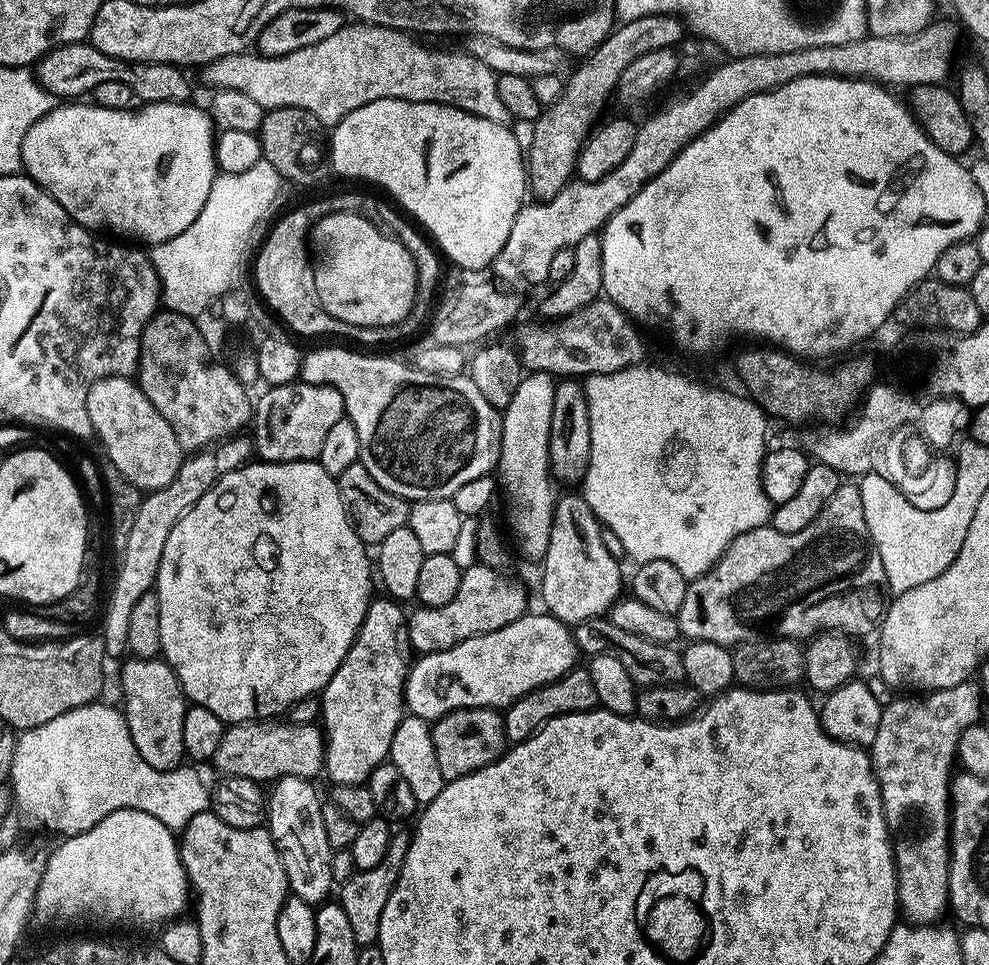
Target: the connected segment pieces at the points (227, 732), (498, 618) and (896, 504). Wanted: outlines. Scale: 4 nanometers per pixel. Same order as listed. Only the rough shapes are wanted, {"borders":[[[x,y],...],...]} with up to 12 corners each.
{"borders":[[[312,722],[225,727],[212,756],[224,776],[275,782],[325,771]],[[475,562],[446,606],[417,607],[408,641],[441,652],[529,611],[528,592]],[[885,478],[858,483],[866,524],[897,596],[949,568],[970,512],[918,524]]]}

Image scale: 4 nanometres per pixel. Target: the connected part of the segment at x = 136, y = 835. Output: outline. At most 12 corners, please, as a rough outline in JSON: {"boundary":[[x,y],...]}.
{"boundary":[[133,808],[59,841],[35,923],[185,915],[178,836]]}

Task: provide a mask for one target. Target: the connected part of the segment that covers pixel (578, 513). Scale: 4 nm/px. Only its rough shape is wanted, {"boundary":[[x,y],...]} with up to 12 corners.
{"boundary":[[586,498],[557,499],[540,592],[569,626],[621,599]]}

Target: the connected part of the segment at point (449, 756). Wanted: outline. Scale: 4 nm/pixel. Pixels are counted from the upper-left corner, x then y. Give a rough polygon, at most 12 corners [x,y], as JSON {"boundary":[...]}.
{"boundary":[[494,708],[431,725],[445,781],[490,766],[510,744]]}

